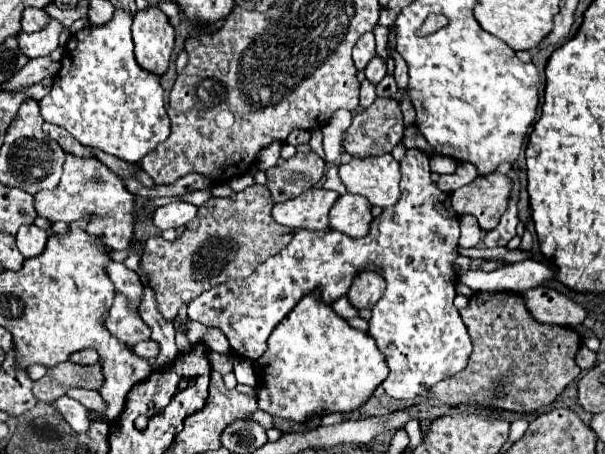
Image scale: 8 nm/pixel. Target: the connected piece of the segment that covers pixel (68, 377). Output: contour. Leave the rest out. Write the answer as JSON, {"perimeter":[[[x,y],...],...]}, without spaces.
{"perimeter":[[[61,362],[47,370],[47,374],[33,384],[33,394],[41,402],[53,402],[67,394],[71,388],[93,388],[99,390],[103,386],[103,370],[101,364],[79,366],[73,362]]]}

